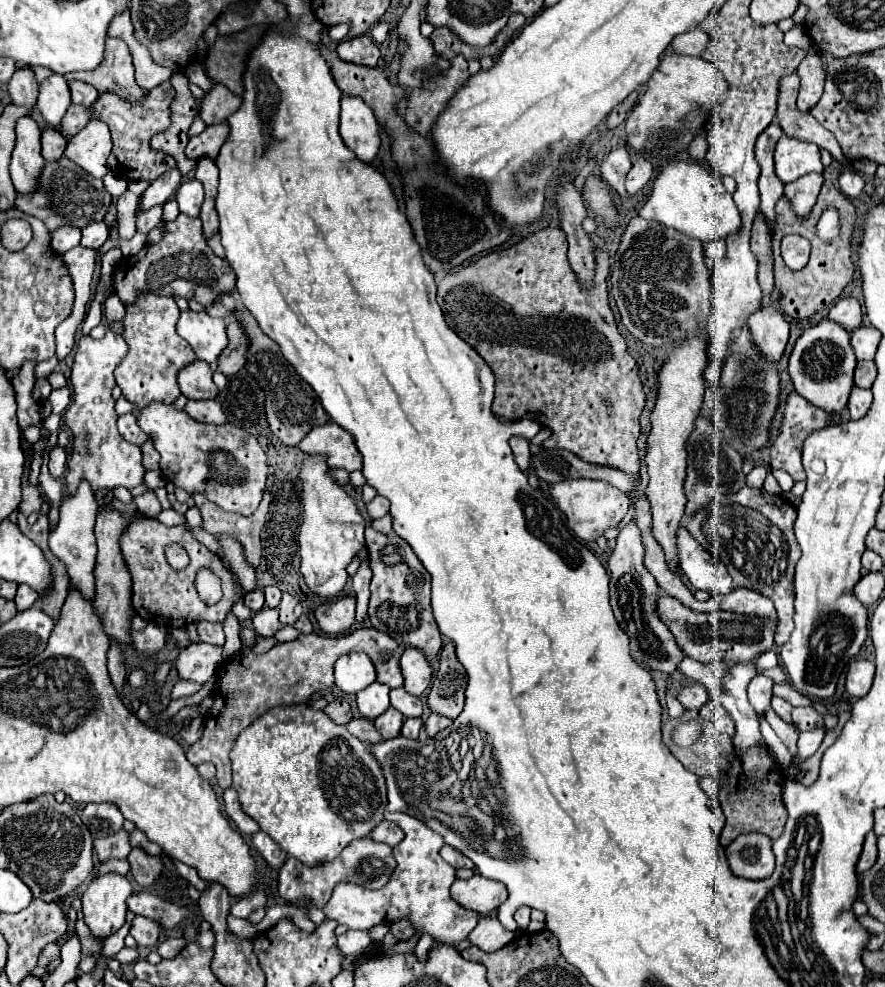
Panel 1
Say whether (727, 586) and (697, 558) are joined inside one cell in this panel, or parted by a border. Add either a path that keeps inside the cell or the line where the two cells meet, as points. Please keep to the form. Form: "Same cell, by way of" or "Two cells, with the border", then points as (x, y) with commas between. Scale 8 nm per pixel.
Same cell, by way of (716, 585)

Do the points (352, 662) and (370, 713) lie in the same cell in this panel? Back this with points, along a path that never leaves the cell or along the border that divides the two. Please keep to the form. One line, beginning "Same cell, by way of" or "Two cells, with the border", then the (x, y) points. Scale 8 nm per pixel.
Two cells, with the border (355, 695), (359, 693), (359, 691), (365, 689), (365, 687), (371, 685), (371, 683), (374, 683), (376, 680), (378, 680)

